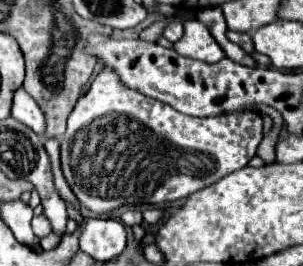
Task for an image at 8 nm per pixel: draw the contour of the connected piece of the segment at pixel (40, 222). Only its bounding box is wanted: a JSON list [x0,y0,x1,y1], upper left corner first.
[32,215,52,237]

